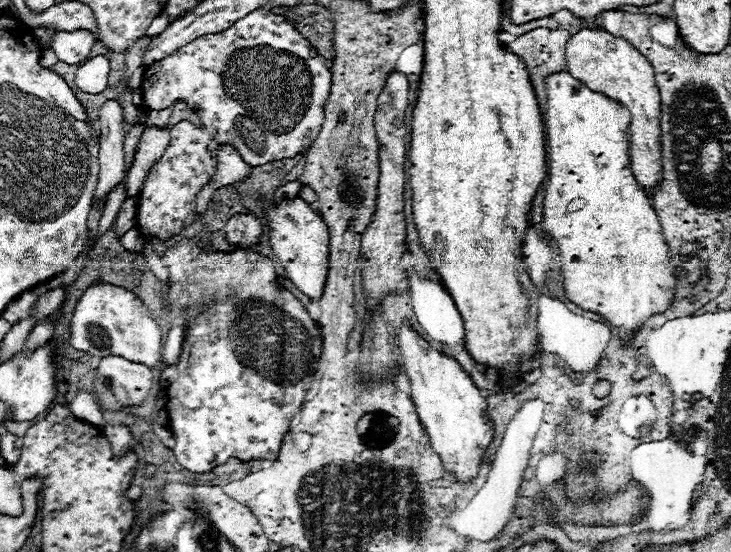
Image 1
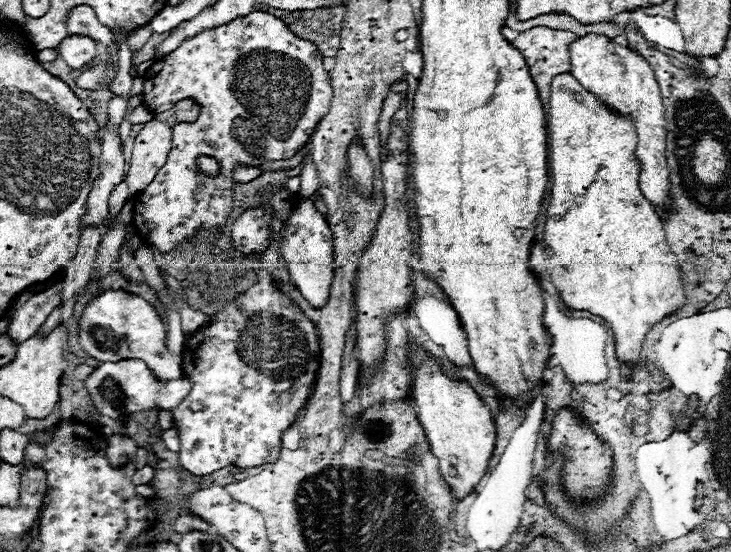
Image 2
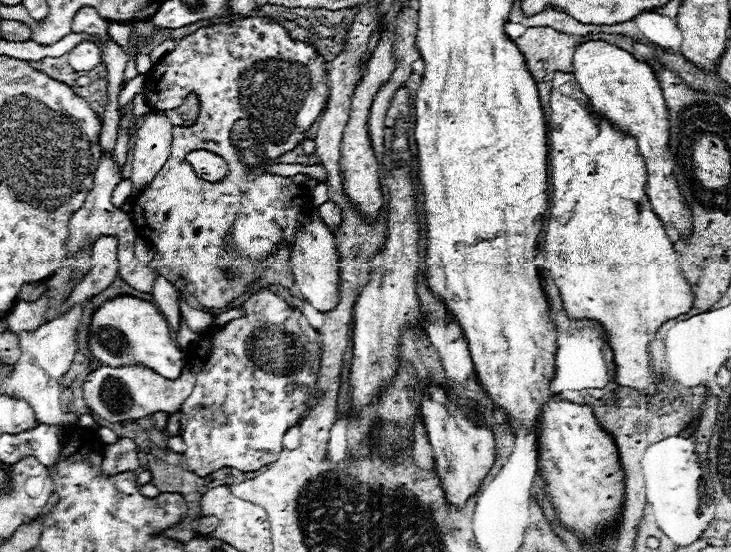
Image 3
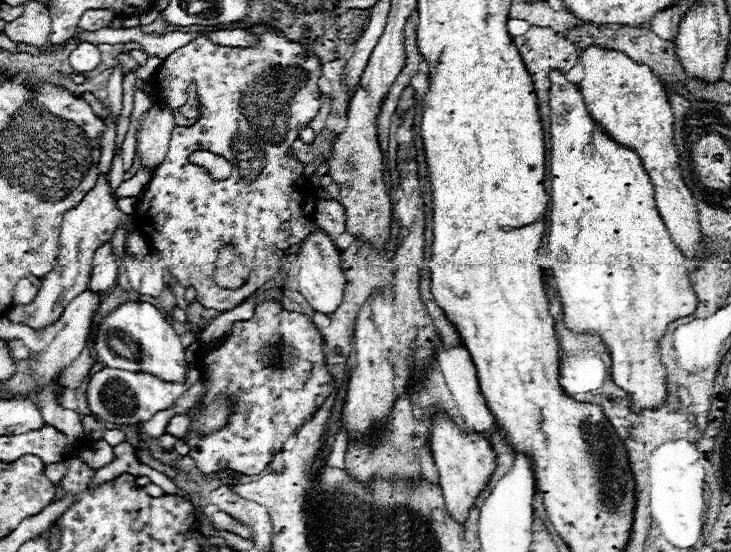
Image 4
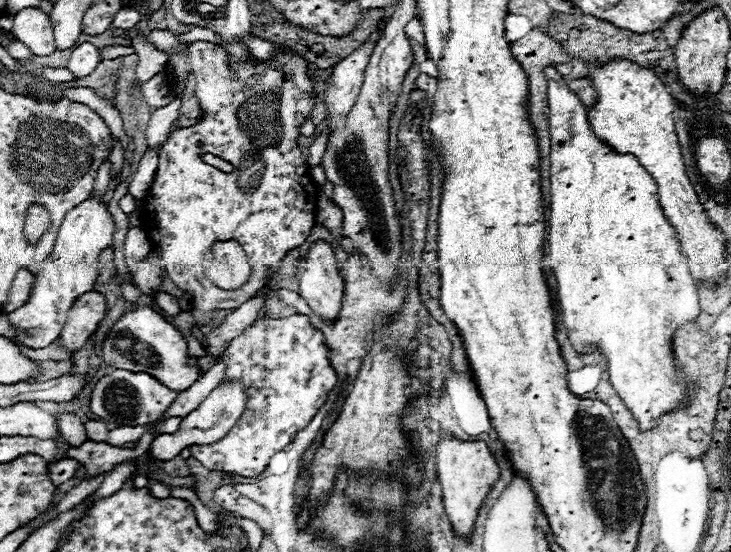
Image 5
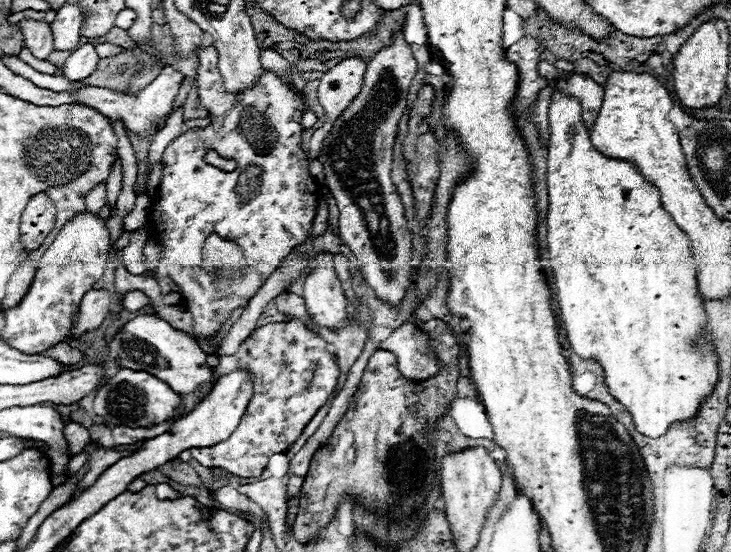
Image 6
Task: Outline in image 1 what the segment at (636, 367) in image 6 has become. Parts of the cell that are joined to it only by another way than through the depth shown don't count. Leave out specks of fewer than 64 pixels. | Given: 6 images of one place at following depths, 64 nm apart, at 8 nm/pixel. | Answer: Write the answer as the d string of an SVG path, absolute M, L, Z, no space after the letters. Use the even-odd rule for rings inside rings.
M568 72L552 74L546 80L548 110L544 112L548 182L544 192L542 228L556 242L564 296L578 308L596 312L618 328L624 344L632 344L634 334L654 314L668 310L676 296L676 266L670 258L656 210L638 186L630 166L628 128L632 114L600 92L592 92Z

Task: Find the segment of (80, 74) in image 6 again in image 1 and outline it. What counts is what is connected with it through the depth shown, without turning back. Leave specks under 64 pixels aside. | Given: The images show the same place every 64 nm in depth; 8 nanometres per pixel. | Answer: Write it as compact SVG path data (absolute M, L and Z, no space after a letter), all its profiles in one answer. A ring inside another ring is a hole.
M58 32L52 42L52 50L56 52L58 60L66 64L82 64L90 58L94 48L94 36L90 32Z

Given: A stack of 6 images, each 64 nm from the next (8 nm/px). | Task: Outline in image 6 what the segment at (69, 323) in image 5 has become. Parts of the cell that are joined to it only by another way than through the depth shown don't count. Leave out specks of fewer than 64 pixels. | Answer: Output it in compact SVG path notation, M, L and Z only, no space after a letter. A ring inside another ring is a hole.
M100 288L100 290L90 290L84 294L82 304L80 304L80 316L78 316L78 326L76 326L76 334L82 336L86 332L90 332L92 328L98 328L102 324L102 320L108 316L110 312L110 292Z

